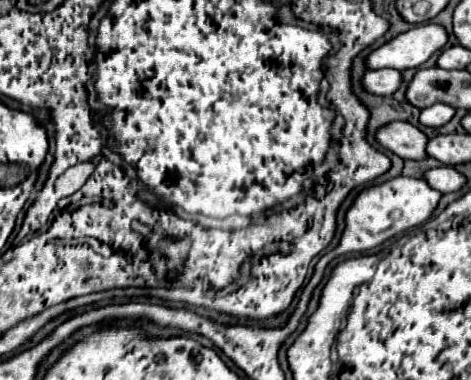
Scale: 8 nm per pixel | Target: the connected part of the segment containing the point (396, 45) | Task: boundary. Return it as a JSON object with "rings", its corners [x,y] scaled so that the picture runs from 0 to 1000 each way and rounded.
{"rings":[[[894,63],[881,68],[834,105],[817,111],[775,153],[775,174],[788,184],[800,179],[839,179],[864,184],[894,174],[919,137],[936,132],[949,116],[949,84],[932,63]]]}

